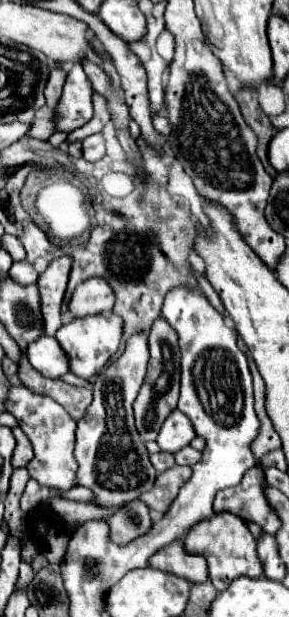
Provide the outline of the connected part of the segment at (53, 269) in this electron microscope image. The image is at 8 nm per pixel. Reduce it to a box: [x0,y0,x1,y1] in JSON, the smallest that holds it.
[37,257,71,335]

